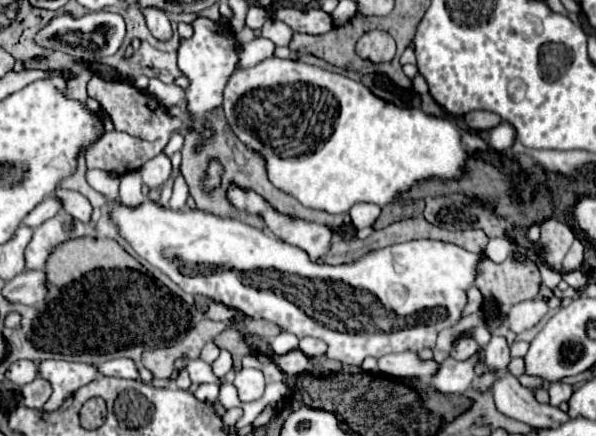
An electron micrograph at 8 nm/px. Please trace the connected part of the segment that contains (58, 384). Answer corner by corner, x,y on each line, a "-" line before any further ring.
46,359
38,363
38,375
52,385
52,395
44,403
44,411
58,409
66,397
70,397
82,385
98,379
98,371
92,365
80,365
74,361

